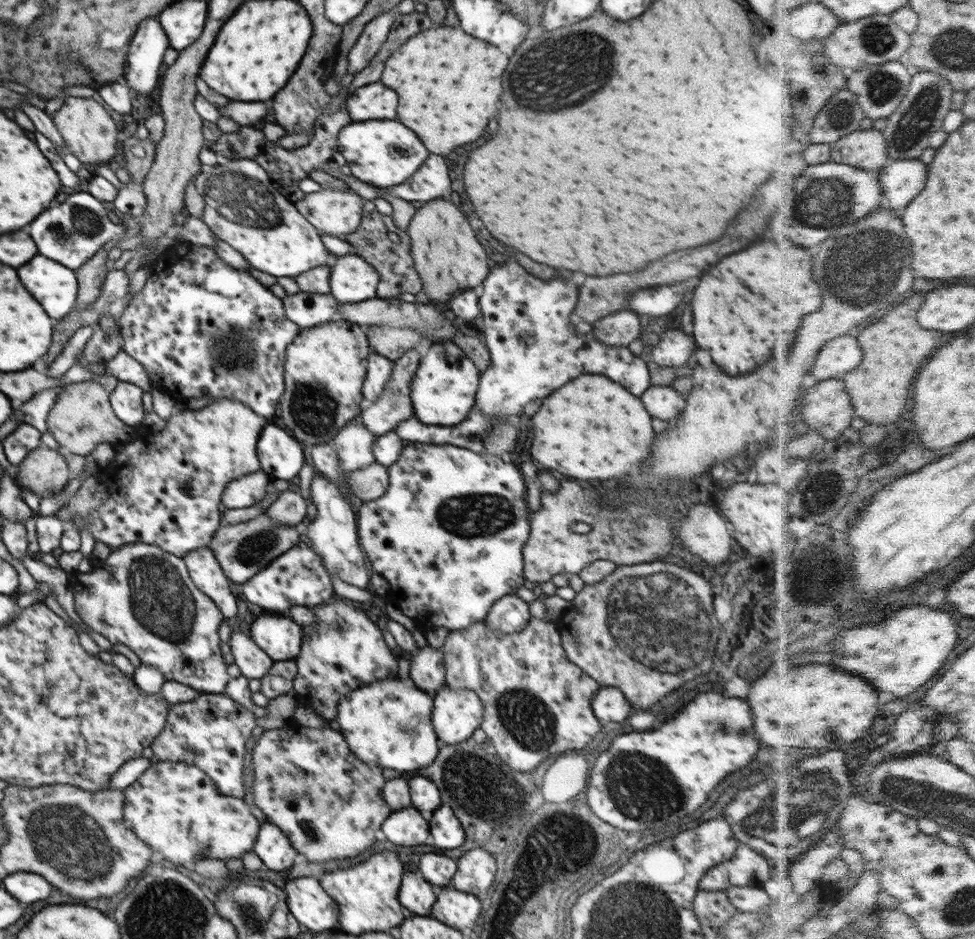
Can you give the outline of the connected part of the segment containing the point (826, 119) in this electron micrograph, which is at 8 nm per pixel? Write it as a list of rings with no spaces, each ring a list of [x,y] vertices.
[[[850,88],[833,96],[824,111],[818,115],[812,132],[813,142],[834,144],[854,132],[863,130],[867,113]]]

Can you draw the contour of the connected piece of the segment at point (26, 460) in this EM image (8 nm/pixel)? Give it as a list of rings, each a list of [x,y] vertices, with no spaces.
[[[39,445],[17,460],[19,484],[42,497],[60,493],[72,474],[64,459],[64,450]]]

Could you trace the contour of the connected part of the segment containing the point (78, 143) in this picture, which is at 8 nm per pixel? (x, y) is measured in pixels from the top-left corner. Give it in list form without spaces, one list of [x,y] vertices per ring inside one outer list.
[[[65,95],[64,100],[58,111],[50,111],[50,116],[64,139],[66,154],[74,155],[79,161],[89,164],[93,169],[106,161],[113,164],[112,160],[116,156],[116,144],[118,144],[116,137],[120,126],[114,122],[108,110],[94,97],[82,98]]]

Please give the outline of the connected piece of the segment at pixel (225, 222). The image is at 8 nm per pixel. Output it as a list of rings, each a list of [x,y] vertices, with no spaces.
[[[237,158],[221,160],[214,166],[203,165],[196,187],[204,194],[201,219],[217,238],[234,248],[252,267],[277,278],[295,278],[311,268],[333,262],[332,253],[322,243],[317,228],[279,192],[255,160]]]

